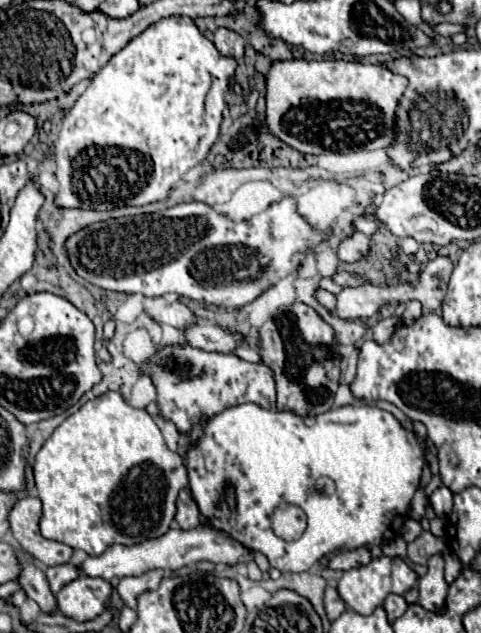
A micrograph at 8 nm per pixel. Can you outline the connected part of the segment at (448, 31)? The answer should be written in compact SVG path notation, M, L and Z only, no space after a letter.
M442 23L440 27L432 27L438 35L444 35L444 37L452 37L456 33L464 33L464 27L462 25L456 25L456 23Z

